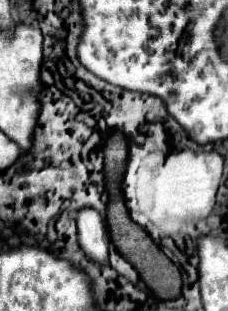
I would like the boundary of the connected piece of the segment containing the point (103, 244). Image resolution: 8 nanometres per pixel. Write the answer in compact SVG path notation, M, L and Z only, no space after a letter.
M81 209L77 215L79 247L87 259L105 265L109 257L109 233L103 217L95 209Z

